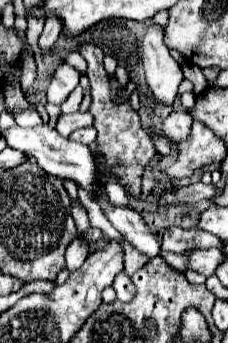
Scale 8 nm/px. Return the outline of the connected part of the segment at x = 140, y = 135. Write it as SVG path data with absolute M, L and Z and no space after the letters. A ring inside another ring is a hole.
M82 43L80 45L80 55L86 59L88 69L86 75L90 79L90 91L92 91L92 107L90 113L94 115L94 127L98 131L98 153L106 157L106 165L112 167L112 173L120 179L120 183L132 193L140 193L140 181L142 181L142 171L146 163L156 155L156 147L152 139L146 135L146 131L140 127L140 117L132 109L132 105L114 105L112 103L112 93L110 93L110 79L104 71L102 65L102 49L94 43Z

